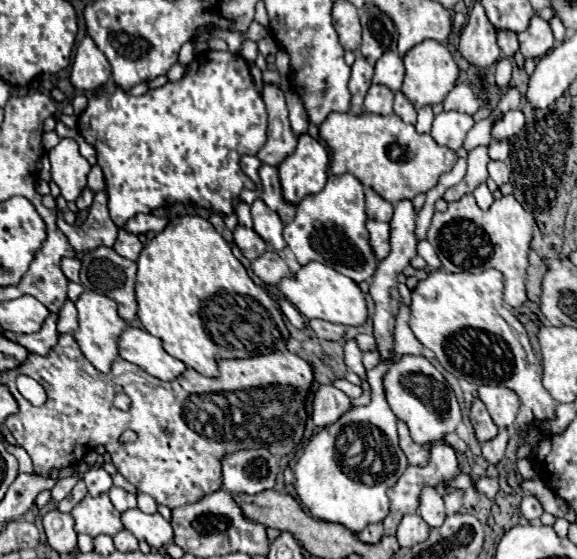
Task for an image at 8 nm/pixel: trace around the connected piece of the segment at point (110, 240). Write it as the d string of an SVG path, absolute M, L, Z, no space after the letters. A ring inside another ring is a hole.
M98 191L94 195L94 203L90 207L88 219L80 227L68 227L66 221L58 215L58 227L68 235L68 241L76 253L92 251L100 245L112 247L118 235L118 227L112 223L108 215L108 195L106 191Z

